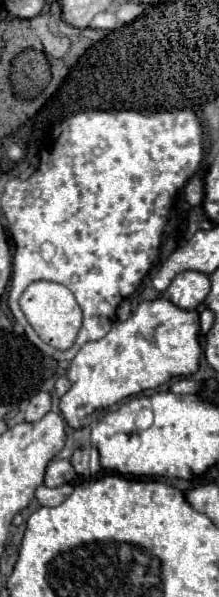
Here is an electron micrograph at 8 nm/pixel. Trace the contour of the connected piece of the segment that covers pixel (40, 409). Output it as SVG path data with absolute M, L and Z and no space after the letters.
M40 391L30 399L30 403L26 407L26 413L24 413L24 419L28 423L40 421L48 411L50 411L50 393L42 393Z

